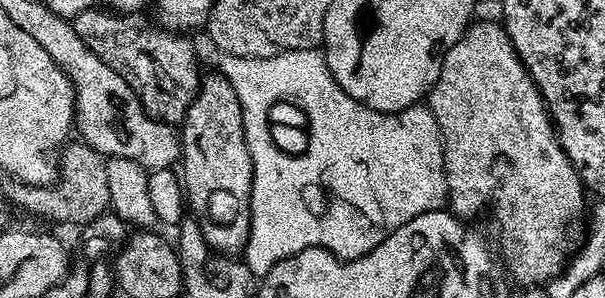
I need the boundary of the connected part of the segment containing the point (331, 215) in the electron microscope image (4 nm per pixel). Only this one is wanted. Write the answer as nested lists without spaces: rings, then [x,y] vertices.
[[[208,44],[207,53],[211,56],[212,66],[229,79],[233,91],[237,91],[237,99],[243,108],[243,130],[249,147],[249,155],[253,159],[253,187],[251,188],[251,230],[247,236],[245,250],[246,260],[252,273],[262,275],[268,273],[278,261],[297,255],[297,251],[305,251],[309,247],[328,249],[342,261],[352,261],[363,257],[373,247],[377,247],[397,227],[409,223],[409,219],[417,219],[417,215],[432,213],[435,209],[443,209],[448,204],[447,180],[443,170],[443,137],[439,133],[437,119],[431,114],[426,104],[410,105],[400,113],[382,113],[373,111],[357,99],[353,99],[333,79],[327,66],[327,58],[318,48],[284,49],[282,53],[274,53],[272,57],[242,57],[223,53],[216,45]]]

